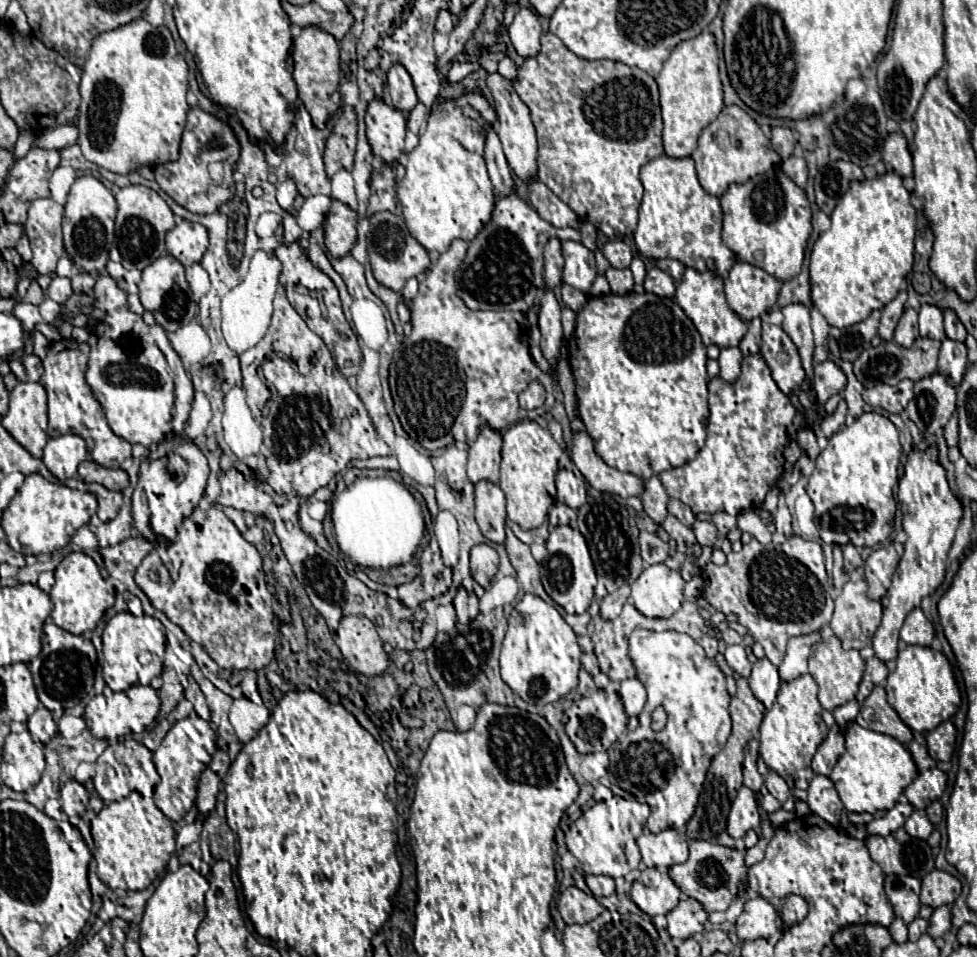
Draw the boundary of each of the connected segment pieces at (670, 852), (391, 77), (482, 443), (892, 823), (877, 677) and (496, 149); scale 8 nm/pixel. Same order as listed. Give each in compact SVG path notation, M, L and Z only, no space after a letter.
M674 828L662 830L658 834L644 830L644 834L636 842L638 842L640 854L642 854L642 862L650 868L652 866L668 868L668 866L682 864L688 860L686 834L678 832Z
M394 64L388 70L388 88L392 94L394 108L398 108L402 112L410 112L416 106L418 100L416 100L416 92L412 86L412 78L404 66Z
M484 426L476 438L476 442L468 450L468 478L476 484L486 478L498 482L500 474L500 450L502 450L502 434Z
M906 800L898 802L892 810L888 810L882 818L872 820L870 824L866 824L866 832L868 834L880 834L880 836L888 836L890 832L896 832L900 826L904 826L904 822L908 820L908 816L914 812L914 806Z
M876 656L868 658L866 660L866 670L864 670L864 676L862 676L862 682L860 682L860 690L856 694L856 700L858 702L864 702L864 698L872 692L872 688L876 684L880 684L882 680L886 680L888 676L888 668L884 662L880 662Z
M488 128L488 134L486 134L486 146L484 146L484 160L488 164L488 174L490 174L490 180L494 184L494 190L504 196L504 194L510 194L512 188L514 188L514 180L512 180L512 172L510 172L510 166L506 162L506 156L502 152L502 146L500 146L500 138L498 134Z

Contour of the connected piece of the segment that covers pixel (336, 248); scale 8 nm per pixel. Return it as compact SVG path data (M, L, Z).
M332 198L324 224L324 242L332 256L338 258L350 252L352 244L356 242L356 222L356 212L350 206L344 206L344 202Z

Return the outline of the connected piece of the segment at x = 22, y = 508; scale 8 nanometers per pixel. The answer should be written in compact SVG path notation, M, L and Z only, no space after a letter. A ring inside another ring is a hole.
M40 474L26 476L20 490L16 490L16 498L8 504L8 508L2 514L2 528L6 532L8 544L22 554L42 554L42 552L54 552L58 548L64 548L72 534L90 522L90 516L96 512L96 496L92 492L80 492L72 490L64 484L48 482Z

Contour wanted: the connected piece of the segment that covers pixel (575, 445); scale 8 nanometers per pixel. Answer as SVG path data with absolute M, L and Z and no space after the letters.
M586 430L572 432L572 462L596 490L618 494L622 498L640 496L642 492L642 480L638 476L610 468L594 452L594 440Z

